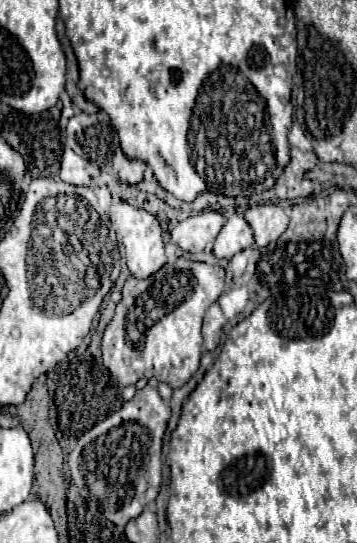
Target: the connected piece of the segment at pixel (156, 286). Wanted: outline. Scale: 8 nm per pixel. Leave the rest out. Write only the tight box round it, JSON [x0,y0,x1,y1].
[102,258,224,388]

